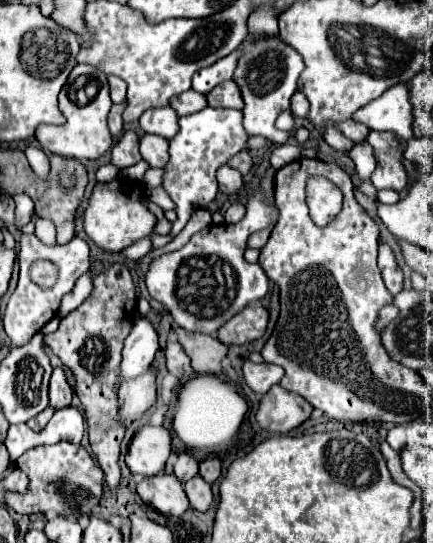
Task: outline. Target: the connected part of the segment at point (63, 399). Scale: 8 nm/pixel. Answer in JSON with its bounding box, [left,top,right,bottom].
[50,367,72,409]

